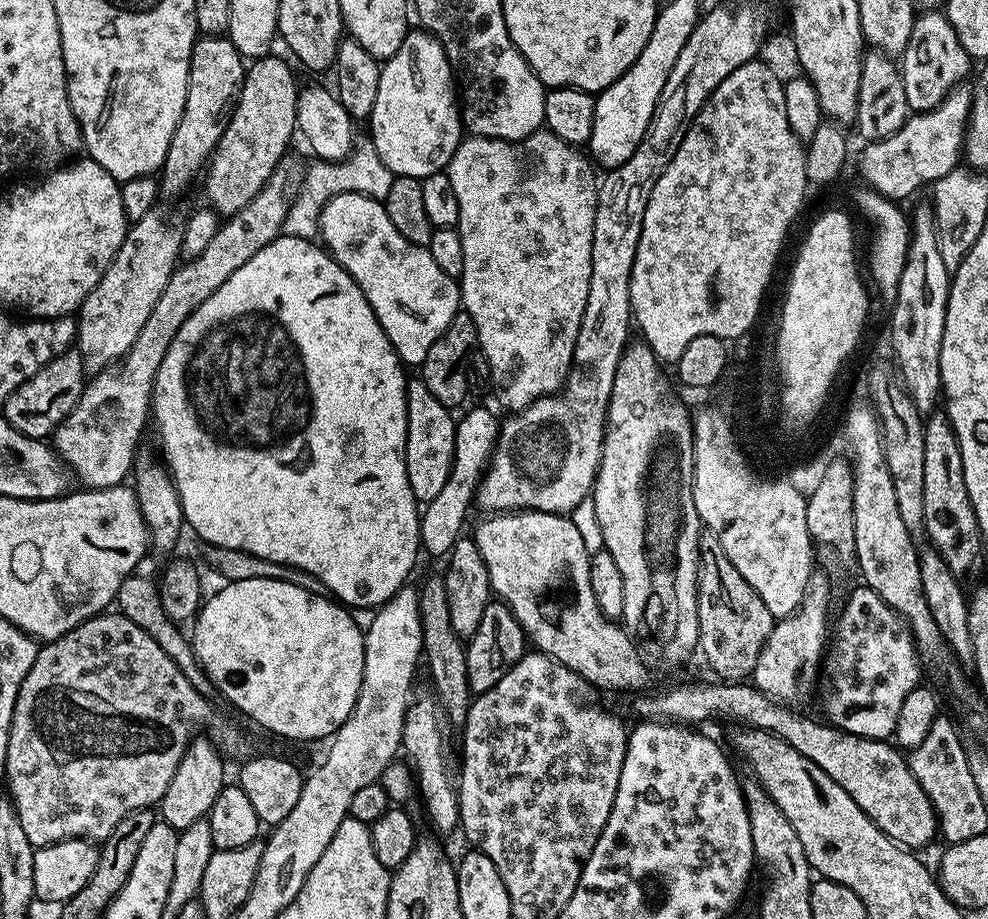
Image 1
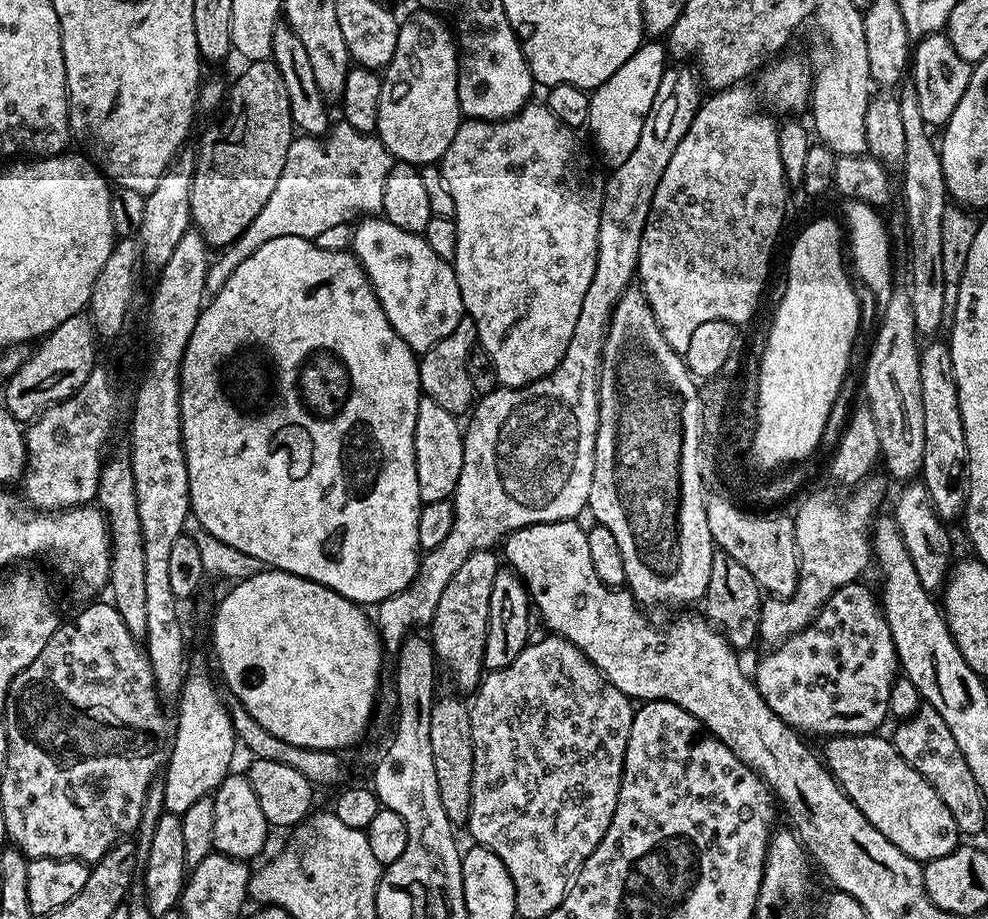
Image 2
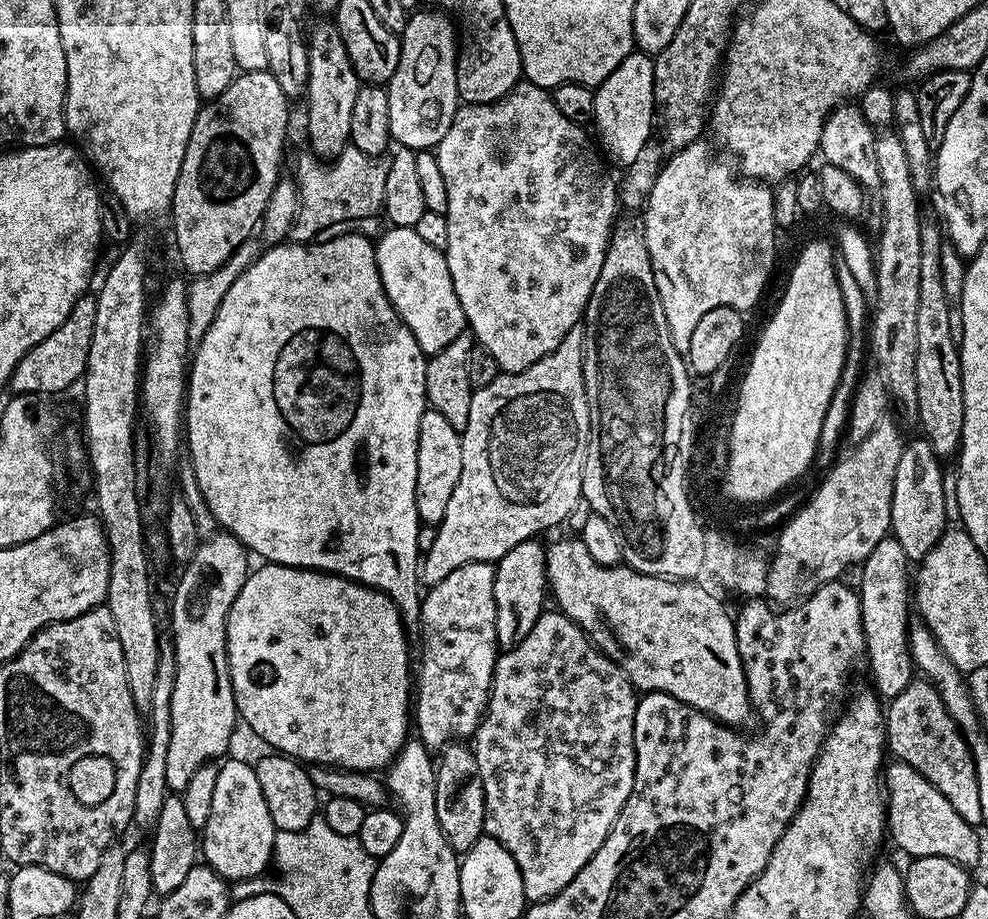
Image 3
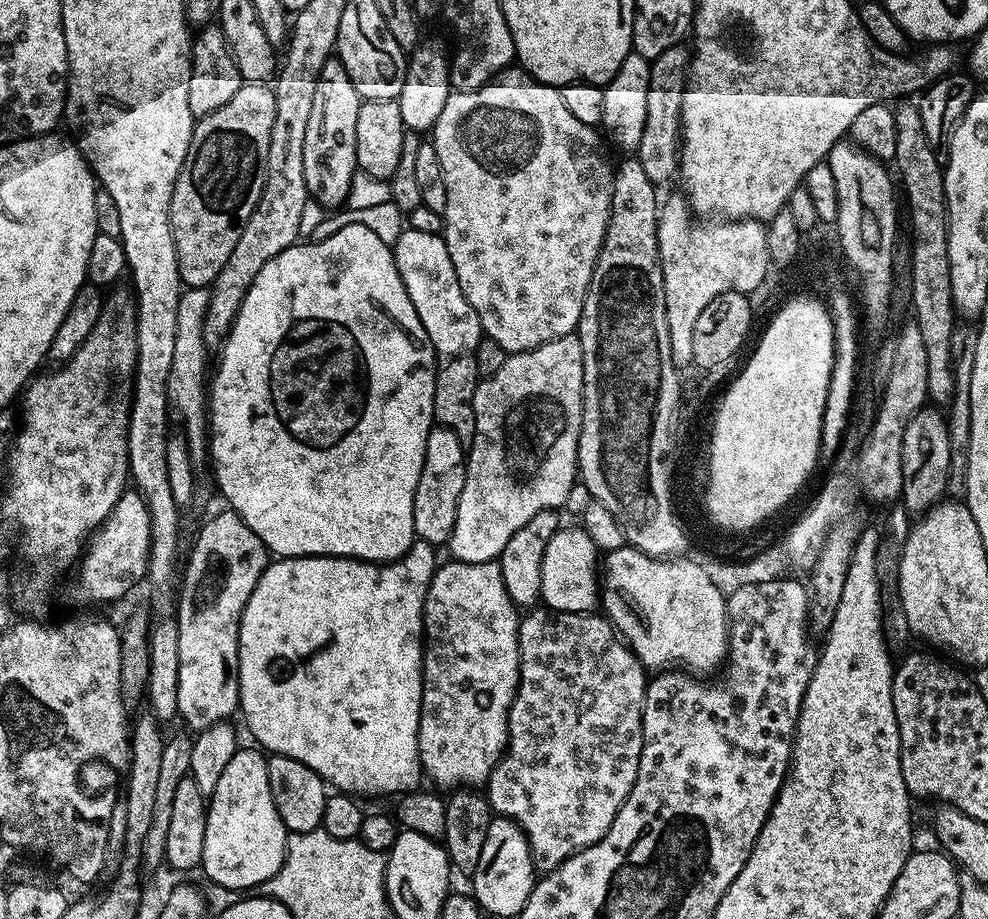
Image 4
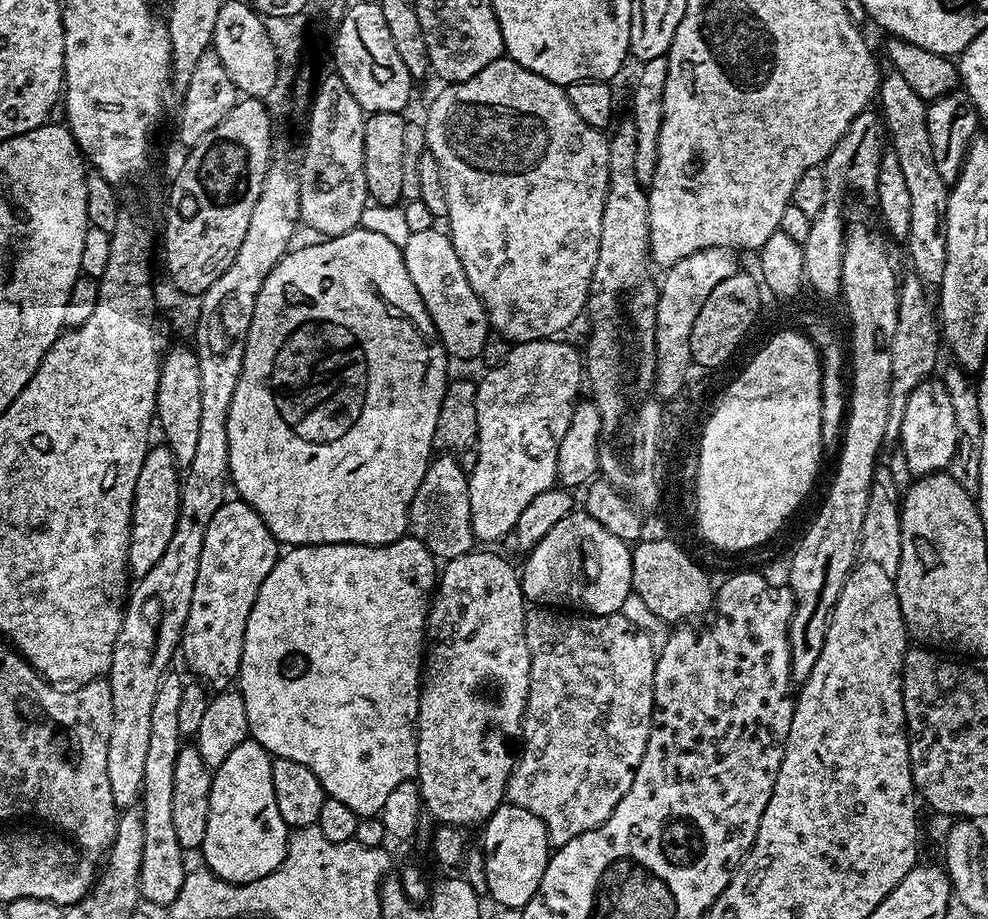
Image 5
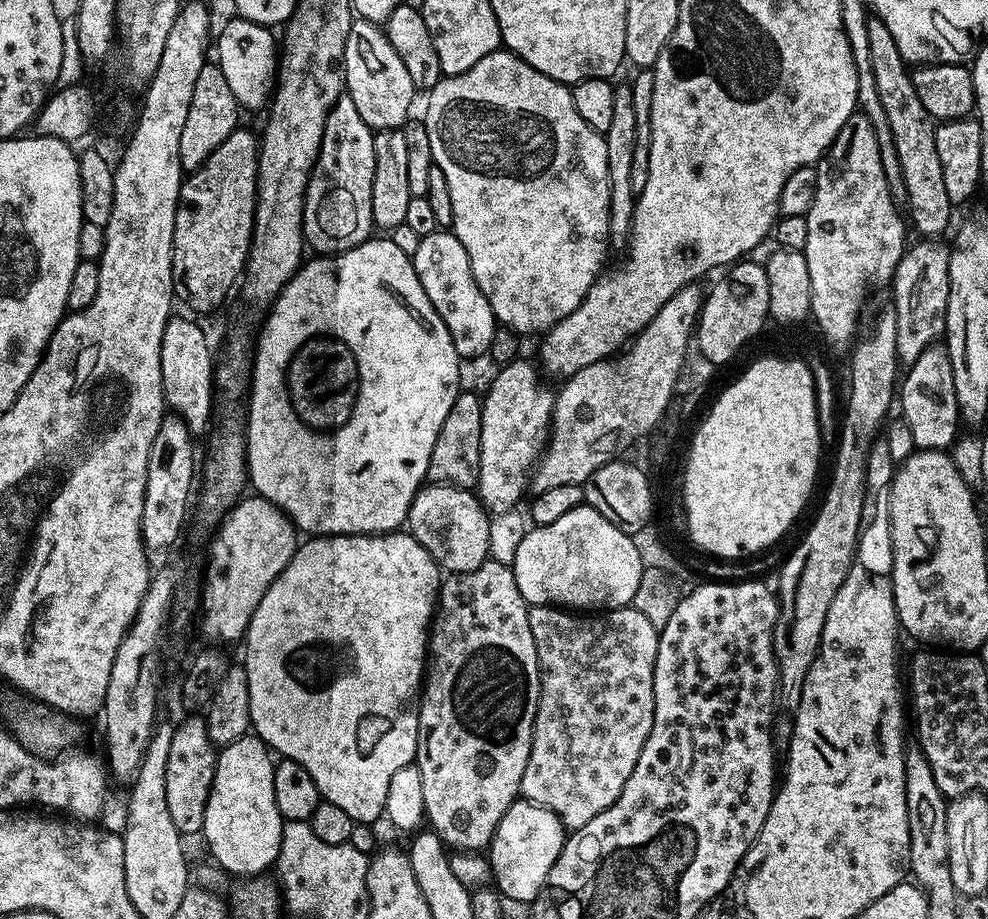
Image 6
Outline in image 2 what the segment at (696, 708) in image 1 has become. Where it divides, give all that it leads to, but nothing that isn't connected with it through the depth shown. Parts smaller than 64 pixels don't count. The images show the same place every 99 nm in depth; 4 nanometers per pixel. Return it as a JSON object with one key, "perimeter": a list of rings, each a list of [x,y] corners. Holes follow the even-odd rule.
{"perimeter":[[[880,734],[833,736],[825,739],[823,744],[823,763],[841,790],[852,799],[854,806],[858,806],[858,810],[862,810],[864,817],[879,832],[886,834],[886,838],[890,838],[890,842],[894,842],[894,846],[902,850],[902,854],[921,862],[927,862],[950,854],[961,843],[962,833],[954,822],[954,814],[946,810],[946,802],[942,802],[934,786],[930,786],[930,782],[926,782],[926,778],[922,778],[922,774],[918,774],[918,770],[914,770],[914,766],[910,766],[910,762],[906,762],[906,758],[898,754],[891,739],[882,738]]]}

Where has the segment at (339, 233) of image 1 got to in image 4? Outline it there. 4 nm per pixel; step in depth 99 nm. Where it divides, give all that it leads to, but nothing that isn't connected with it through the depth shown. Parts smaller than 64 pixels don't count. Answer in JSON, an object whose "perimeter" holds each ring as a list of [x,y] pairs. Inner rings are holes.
{"perimeter":[[[405,227],[403,231],[396,244],[394,240],[392,253],[402,286],[406,286],[406,294],[410,294],[414,310],[418,310],[418,318],[430,342],[444,358],[475,353],[478,342],[484,336],[484,328],[480,325],[478,314],[474,314],[474,306],[466,302],[462,286],[458,286],[458,274],[454,274],[454,262],[450,262],[450,250],[446,250],[443,235],[422,234],[422,230],[410,227]]]}

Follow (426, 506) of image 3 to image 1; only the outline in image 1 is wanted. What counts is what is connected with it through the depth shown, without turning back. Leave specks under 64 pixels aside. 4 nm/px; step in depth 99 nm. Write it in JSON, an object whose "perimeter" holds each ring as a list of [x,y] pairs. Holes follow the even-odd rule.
{"perimeter":[[[412,378],[406,390],[406,474],[410,478],[410,490],[421,505],[436,498],[450,478],[455,454],[455,432],[457,421],[453,413],[426,390],[423,380]]]}

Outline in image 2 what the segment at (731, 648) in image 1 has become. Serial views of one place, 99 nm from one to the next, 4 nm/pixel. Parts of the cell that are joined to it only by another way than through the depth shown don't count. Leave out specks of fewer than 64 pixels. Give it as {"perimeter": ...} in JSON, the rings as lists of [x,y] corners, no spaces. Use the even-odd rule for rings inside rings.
{"perimeter":[[[716,550],[712,553],[710,566],[710,586],[706,586],[706,594],[702,601],[703,615],[728,639],[728,643],[737,650],[748,648],[757,643],[760,635],[760,605],[762,589],[760,583],[738,562],[730,558],[730,554]]]}

